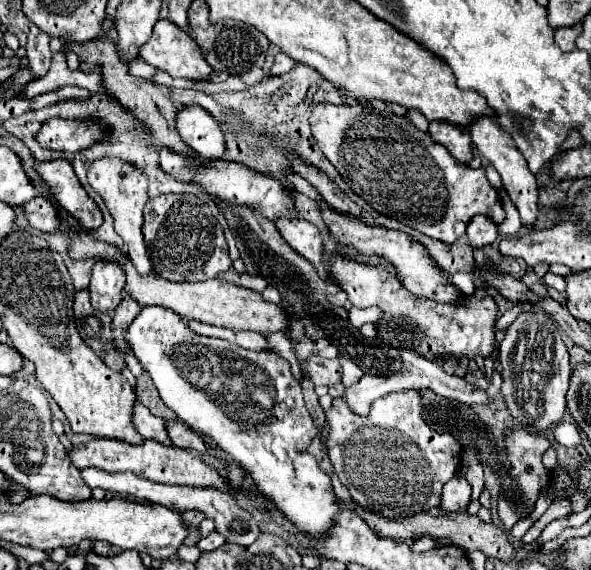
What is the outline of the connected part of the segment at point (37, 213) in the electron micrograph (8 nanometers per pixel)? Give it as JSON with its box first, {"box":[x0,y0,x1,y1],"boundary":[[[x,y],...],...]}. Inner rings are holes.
{"box":[23,196,59,232],"boundary":[[[35,196],[27,204],[23,204],[25,216],[29,224],[41,232],[55,232],[59,230],[59,216],[55,206],[45,196]]]}

